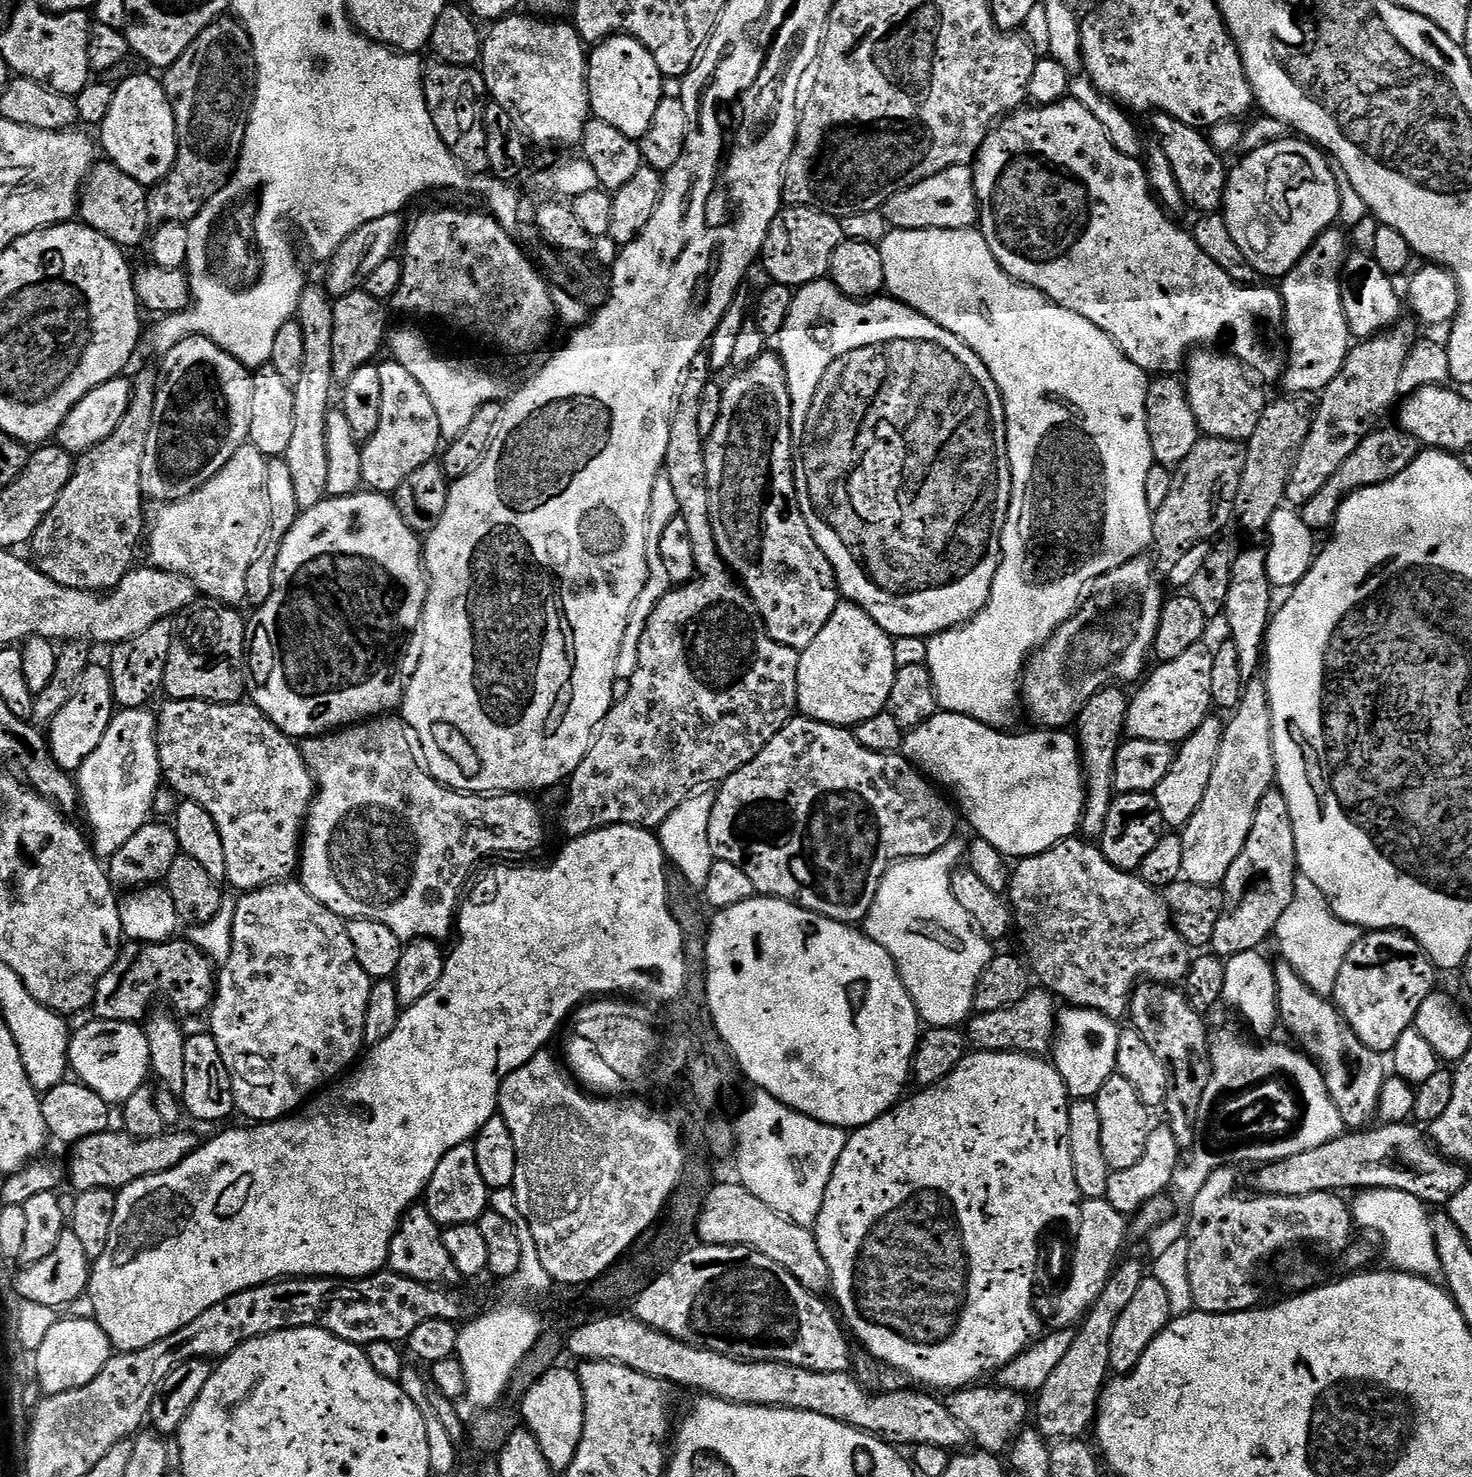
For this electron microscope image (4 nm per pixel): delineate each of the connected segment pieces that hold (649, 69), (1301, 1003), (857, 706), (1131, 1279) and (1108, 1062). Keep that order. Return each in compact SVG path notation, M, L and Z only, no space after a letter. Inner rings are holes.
M614 35L607 40L601 40L587 53L588 62L588 102L590 112L595 119L609 123L616 130L620 130L628 139L637 142L644 139L650 130L650 122L654 122L654 110L658 110L663 96L664 75L658 70L658 62L646 50L646 46L640 40L632 36Z
M1277 963L1275 969L1279 1023L1283 1027L1285 1024L1296 1035L1297 1042L1301 1044L1299 1047L1311 1057L1324 1076L1326 1090L1342 1118L1345 1129L1367 1129L1376 1116L1378 1094L1382 1094L1386 1079L1386 1068L1384 1072L1383 1066L1380 1065L1381 1057L1370 1051L1356 1037L1335 1003L1310 990L1310 986L1302 982L1302 978L1289 964Z
M842 602L818 637L800 652L796 691L799 713L828 725L855 728L885 711L900 665L894 644L895 639L864 610Z
M1126 1260L1113 1272L1102 1294L1098 1294L1098 1302L1094 1302L1087 1316L1080 1321L1075 1329L1074 1342L1070 1342L1070 1350L1066 1350L1062 1362L1058 1362L1050 1378L1046 1378L1046 1386L1042 1386L1035 1397L1034 1416L1035 1420L1037 1416L1037 1420L1034 1420L1034 1424L1048 1442L1074 1440L1083 1437L1083 1432L1093 1427L1100 1393L1110 1376L1110 1334L1114 1334L1118 1314L1126 1310L1146 1275L1146 1269L1138 1261Z
M1071 1006L1059 1011L1052 1062L1071 1099L1093 1099L1098 1089L1115 1075L1120 1034L1119 1025L1101 1012Z

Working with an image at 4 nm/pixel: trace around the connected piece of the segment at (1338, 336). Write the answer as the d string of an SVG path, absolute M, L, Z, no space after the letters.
M1339 227L1327 228L1321 236L1302 254L1302 258L1285 274L1278 284L1280 297L1284 300L1284 327L1288 342L1288 367L1284 370L1282 385L1288 394L1319 394L1324 391L1334 378L1338 378L1338 370L1348 357L1348 351L1354 347L1354 337L1348 319L1344 313L1344 297L1346 295L1346 265L1350 255L1348 240L1339 232Z

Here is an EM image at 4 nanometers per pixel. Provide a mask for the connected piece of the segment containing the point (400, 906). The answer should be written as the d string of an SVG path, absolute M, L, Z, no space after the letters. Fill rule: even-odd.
M385 714L379 718L369 718L359 724L350 724L346 728L325 732L323 736L307 737L299 745L299 750L306 766L312 770L313 780L316 781L316 798L312 801L312 809L308 811L308 819L302 833L300 867L298 869L299 883L303 884L314 899L322 902L322 906L329 908L334 914L343 916L345 921L382 922L386 926L390 926L390 930L394 930L394 934L398 934L398 938L402 942L409 940L444 942L448 931L451 928L453 931L454 921L458 916L458 905L461 903L462 893L469 883L468 875L471 874L472 867L483 856L492 856L495 852L532 852L544 840L544 820L540 817L535 802L527 795L469 794L455 792L452 788L446 788L438 783L422 767L417 749L414 747L413 737L410 735L410 729L399 715Z

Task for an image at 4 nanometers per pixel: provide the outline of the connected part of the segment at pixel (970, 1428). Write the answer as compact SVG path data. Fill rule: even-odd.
M969 1386L951 1393L946 1403L950 1414L966 1430L969 1437L976 1440L975 1447L981 1452L988 1452L992 1456L1000 1456L1011 1449L1017 1436L1024 1431L1030 1420L1030 1404L1026 1401L1025 1393L1015 1392L1009 1388L993 1386L993 1388L980 1388L984 1386Z

